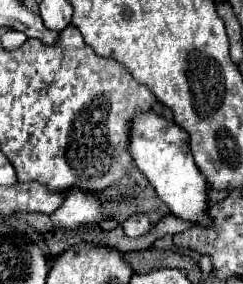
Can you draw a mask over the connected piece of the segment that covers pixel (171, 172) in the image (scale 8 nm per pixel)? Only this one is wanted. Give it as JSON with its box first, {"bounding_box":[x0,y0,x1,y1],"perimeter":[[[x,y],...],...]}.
{"bounding_box":[131,114,211,224],"perimeter":[[[141,114],[133,120],[131,128],[131,154],[135,158],[137,168],[147,176],[149,184],[155,188],[159,198],[169,206],[169,210],[189,222],[209,224],[211,218],[207,214],[207,194],[205,194],[205,176],[197,168],[191,148],[189,134],[173,122],[151,114]]]}

